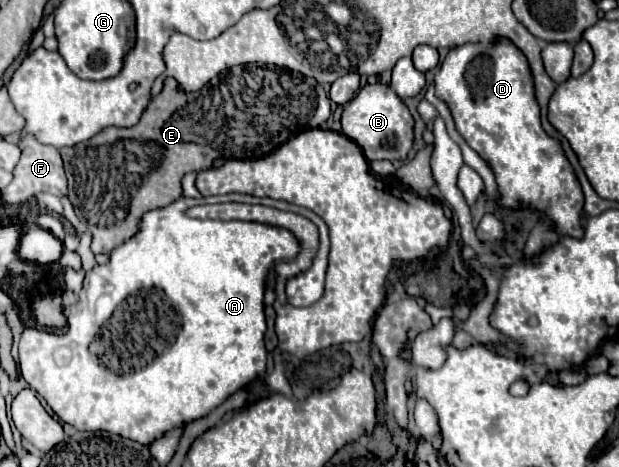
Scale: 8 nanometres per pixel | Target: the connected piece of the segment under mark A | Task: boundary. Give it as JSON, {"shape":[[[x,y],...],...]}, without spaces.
{"shape":[[[186,198],[172,202],[166,208],[150,210],[144,214],[140,230],[136,236],[126,240],[120,248],[116,248],[110,254],[110,264],[102,268],[110,268],[110,286],[112,292],[108,298],[104,298],[104,316],[92,316],[92,312],[86,308],[86,304],[76,306],[64,306],[66,318],[68,318],[68,332],[66,334],[50,334],[36,328],[26,328],[22,332],[22,338],[18,342],[18,358],[20,358],[20,372],[22,378],[28,382],[30,388],[34,388],[54,410],[54,414],[74,426],[82,432],[96,432],[106,430],[110,434],[118,434],[124,438],[130,438],[142,446],[150,446],[152,442],[160,440],[164,434],[168,434],[174,428],[186,426],[188,422],[194,422],[198,418],[204,418],[214,408],[218,408],[228,396],[256,380],[260,374],[264,374],[267,365],[267,350],[264,336],[267,330],[264,314],[264,292],[268,270],[274,266],[274,262],[290,262],[294,254],[298,254],[298,242],[294,242],[294,234],[290,230],[278,230],[278,226],[262,226],[260,222],[242,222],[242,220],[196,220],[188,218],[184,214],[186,210]]]}

